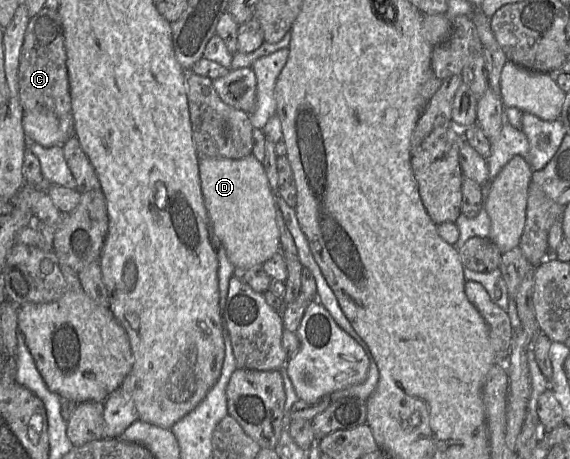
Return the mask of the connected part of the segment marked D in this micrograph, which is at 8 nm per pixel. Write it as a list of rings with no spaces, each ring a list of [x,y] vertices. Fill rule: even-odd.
[[[250,154],[241,159],[200,159],[204,204],[213,233],[235,268],[263,265],[280,251],[277,195],[271,189],[263,162]]]

